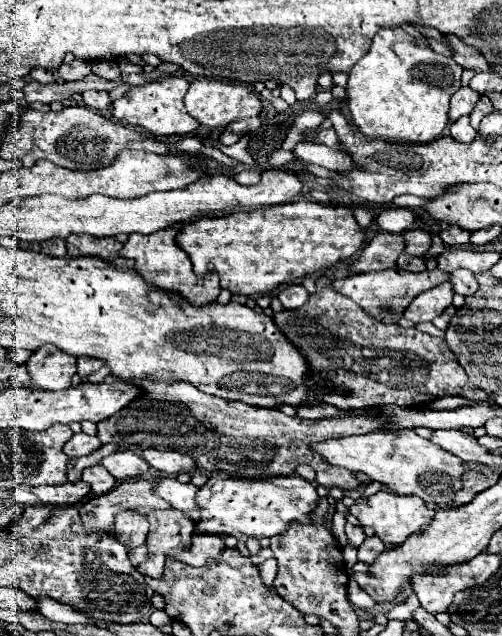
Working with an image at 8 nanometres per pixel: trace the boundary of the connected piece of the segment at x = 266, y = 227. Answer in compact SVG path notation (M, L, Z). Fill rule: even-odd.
M300 198L292 204L188 222L176 236L176 242L190 256L196 276L206 276L206 266L212 264L222 288L228 288L232 294L260 296L336 262L350 260L364 246L364 238L366 234L358 226L352 208L324 206Z

